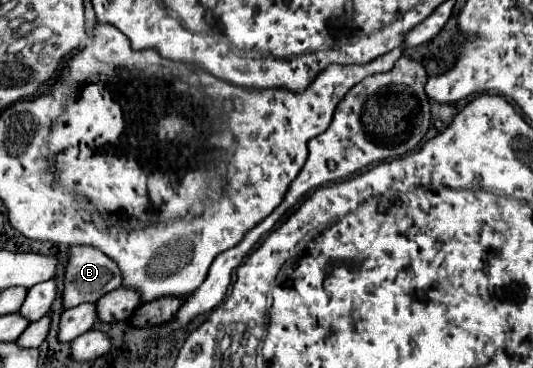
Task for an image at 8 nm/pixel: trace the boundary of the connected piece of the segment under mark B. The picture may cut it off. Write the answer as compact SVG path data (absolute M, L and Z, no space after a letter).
M69 247L69 261L63 279L63 307L71 309L81 303L95 303L99 297L121 287L121 271L115 261L93 247Z

